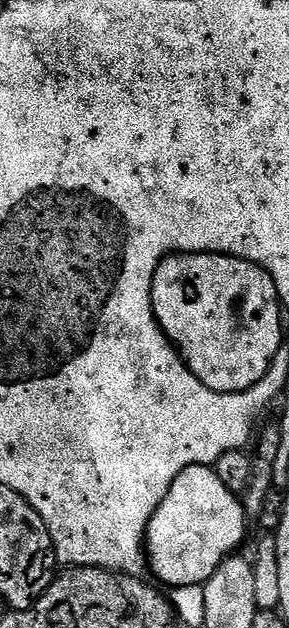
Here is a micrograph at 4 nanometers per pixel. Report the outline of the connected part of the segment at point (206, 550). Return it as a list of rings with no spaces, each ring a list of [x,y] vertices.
[[[208,465],[187,467],[171,483],[171,491],[151,515],[145,532],[147,565],[162,586],[173,589],[204,586],[228,557],[245,541],[245,506],[238,494],[227,491],[217,472]]]

